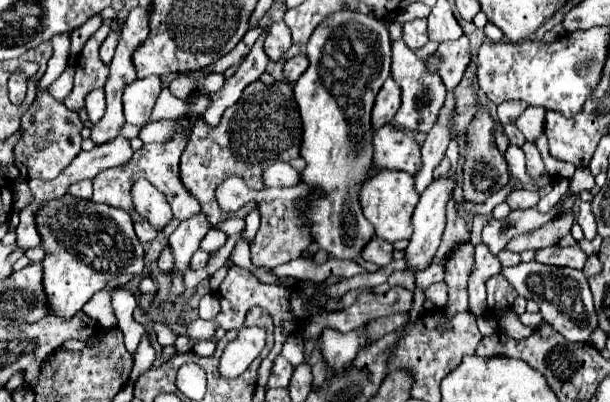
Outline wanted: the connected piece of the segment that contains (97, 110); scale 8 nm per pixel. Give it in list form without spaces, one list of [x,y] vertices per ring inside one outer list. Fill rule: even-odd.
[[[92,90],[88,96],[86,96],[86,112],[88,112],[88,118],[92,124],[96,124],[104,112],[106,112],[106,98],[104,98],[104,90]]]

